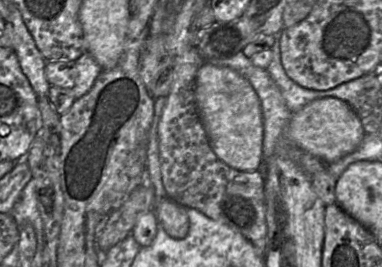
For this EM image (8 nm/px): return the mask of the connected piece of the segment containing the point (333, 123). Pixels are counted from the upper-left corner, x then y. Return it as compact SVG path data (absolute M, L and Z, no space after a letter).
M336 98L317 99L294 112L285 130L283 140L330 164L354 152L366 132L355 111Z

